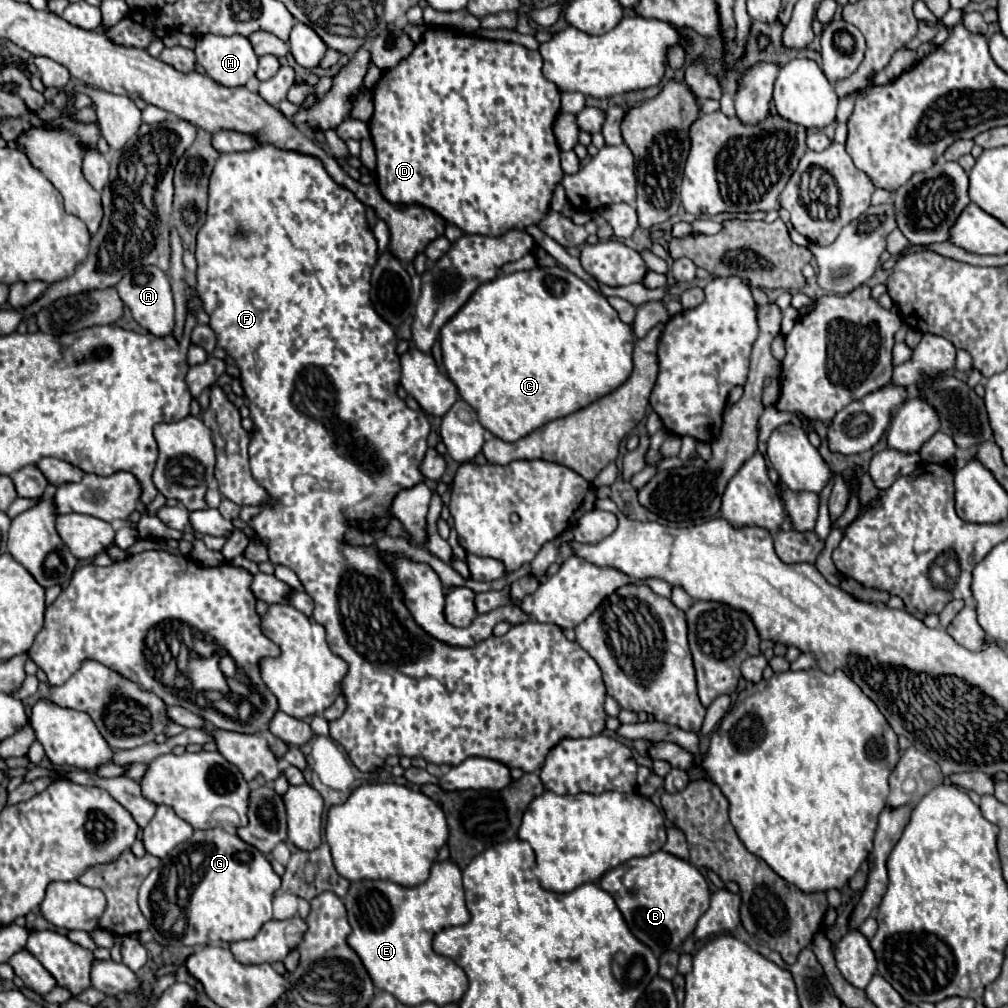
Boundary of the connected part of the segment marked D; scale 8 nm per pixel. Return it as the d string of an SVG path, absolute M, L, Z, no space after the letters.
M430 28L422 42L416 44L412 54L402 60L396 68L386 70L378 84L374 86L374 116L370 120L370 134L376 146L376 180L384 194L384 198L392 204L420 204L436 214L440 214L448 224L456 224L466 234L484 234L484 236L502 236L508 230L522 230L530 224L538 224L550 206L552 192L556 184L562 180L564 172L560 168L560 150L556 146L552 124L560 108L560 90L556 84L548 82L542 74L542 60L536 50L528 50L520 44L484 40L478 36L458 34L454 30Z

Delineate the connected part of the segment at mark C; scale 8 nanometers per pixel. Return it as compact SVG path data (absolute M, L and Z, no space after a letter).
M536 266L528 272L524 272L524 270L522 272L512 272L512 274L498 276L494 280L486 282L486 284L480 284L476 288L476 292L470 296L470 300L444 324L444 328L440 330L440 344L442 344L442 362L444 362L444 368L446 368L446 374L458 386L460 396L476 410L476 416L478 416L480 424L500 440L516 442L522 436L530 434L532 430L544 426L546 422L568 416L568 414L592 404L594 400L614 392L632 372L634 336L632 336L632 328L626 326L618 318L618 312L608 304L608 300L602 294L598 294L594 288L590 288L584 280L576 278L572 272L568 272L566 268L560 268L560 266L552 266L552 268Z

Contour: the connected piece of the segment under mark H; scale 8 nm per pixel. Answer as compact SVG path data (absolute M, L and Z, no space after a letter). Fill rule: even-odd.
M202 36L194 54L206 74L228 88L246 86L258 68L258 56L244 36Z

